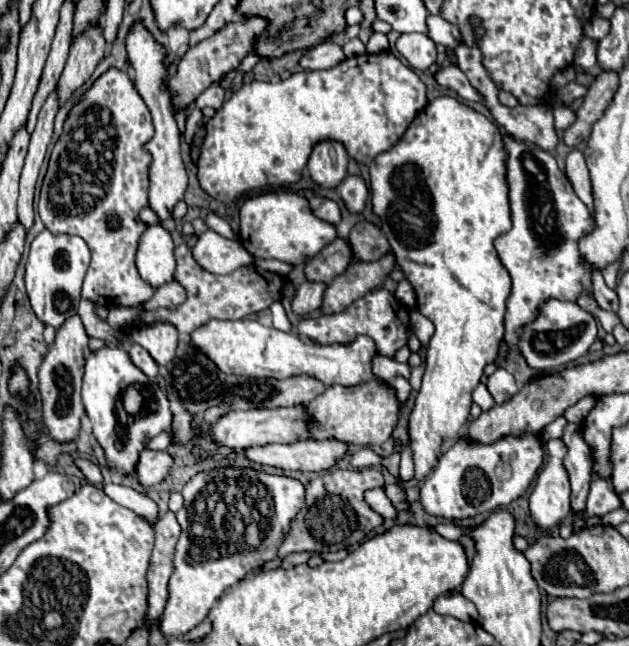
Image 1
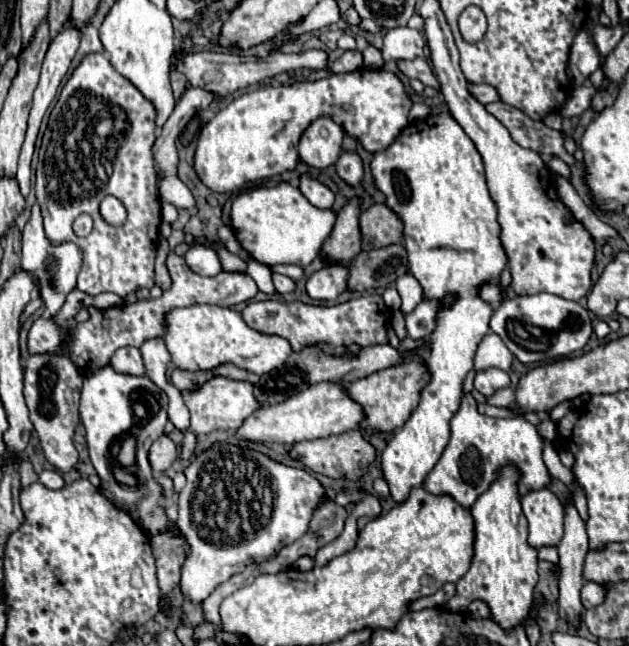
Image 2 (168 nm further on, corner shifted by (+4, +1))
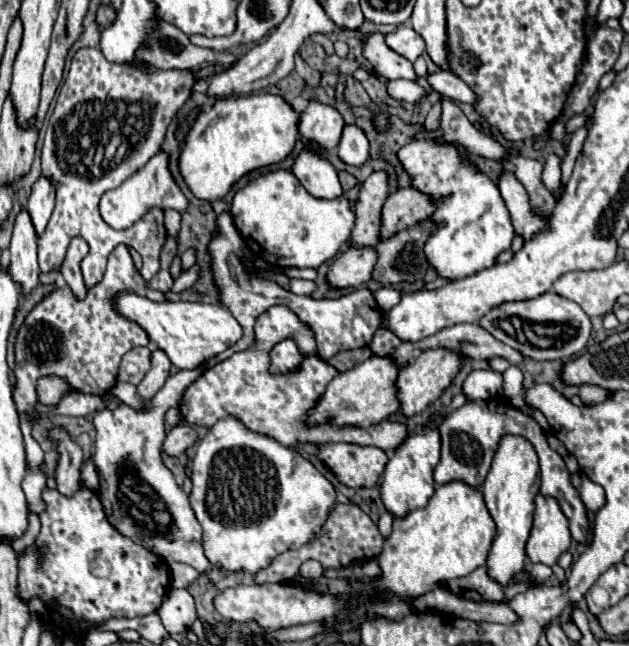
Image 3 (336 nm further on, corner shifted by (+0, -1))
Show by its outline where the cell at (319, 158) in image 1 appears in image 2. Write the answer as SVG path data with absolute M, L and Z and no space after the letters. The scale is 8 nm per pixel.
M330 117L314 119L300 137L300 159L318 169L334 165L342 153L342 137L342 127L336 125Z

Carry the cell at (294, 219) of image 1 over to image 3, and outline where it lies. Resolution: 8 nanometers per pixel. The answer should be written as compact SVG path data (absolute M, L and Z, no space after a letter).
M272 171L240 189L234 195L230 213L248 249L280 269L318 269L338 253L354 227L354 213L344 197L316 199L290 171Z

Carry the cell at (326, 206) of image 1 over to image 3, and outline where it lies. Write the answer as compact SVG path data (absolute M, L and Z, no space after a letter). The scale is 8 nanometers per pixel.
M302 151L294 163L292 173L302 187L316 199L336 199L342 195L336 169L312 151Z

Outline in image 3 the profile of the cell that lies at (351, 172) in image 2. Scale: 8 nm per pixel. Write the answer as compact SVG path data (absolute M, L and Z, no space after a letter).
M346 125L338 145L338 157L346 165L362 167L368 161L368 139L356 125Z

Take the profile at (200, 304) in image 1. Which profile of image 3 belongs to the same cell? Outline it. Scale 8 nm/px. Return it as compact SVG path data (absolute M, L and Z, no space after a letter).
M120 245L108 257L108 267L104 279L88 289L84 301L74 299L68 287L52 291L38 303L16 337L16 385L14 385L14 401L20 413L30 413L36 405L36 379L42 375L64 375L72 389L82 393L104 395L112 389L118 375L118 365L124 353L134 347L144 347L150 343L148 333L126 319L114 309L114 301L120 293L136 293L156 303L166 301L165 295L146 286L139 271L134 269L132 257L126 245Z

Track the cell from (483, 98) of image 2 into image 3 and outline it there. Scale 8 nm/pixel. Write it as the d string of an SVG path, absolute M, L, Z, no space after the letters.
M438 71L430 73L428 81L434 91L438 91L442 97L450 97L452 101L462 101L462 103L476 103L478 95L454 73L450 71Z

